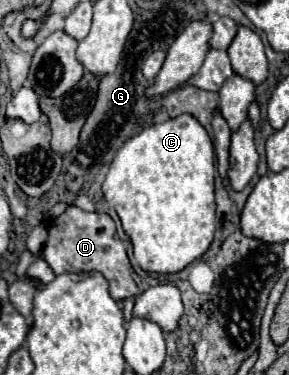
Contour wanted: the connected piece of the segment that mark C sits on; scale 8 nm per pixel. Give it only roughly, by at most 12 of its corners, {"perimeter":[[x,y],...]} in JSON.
{"perimeter":[[192,114],[140,128],[104,198],[146,272],[214,238],[214,146]]}

